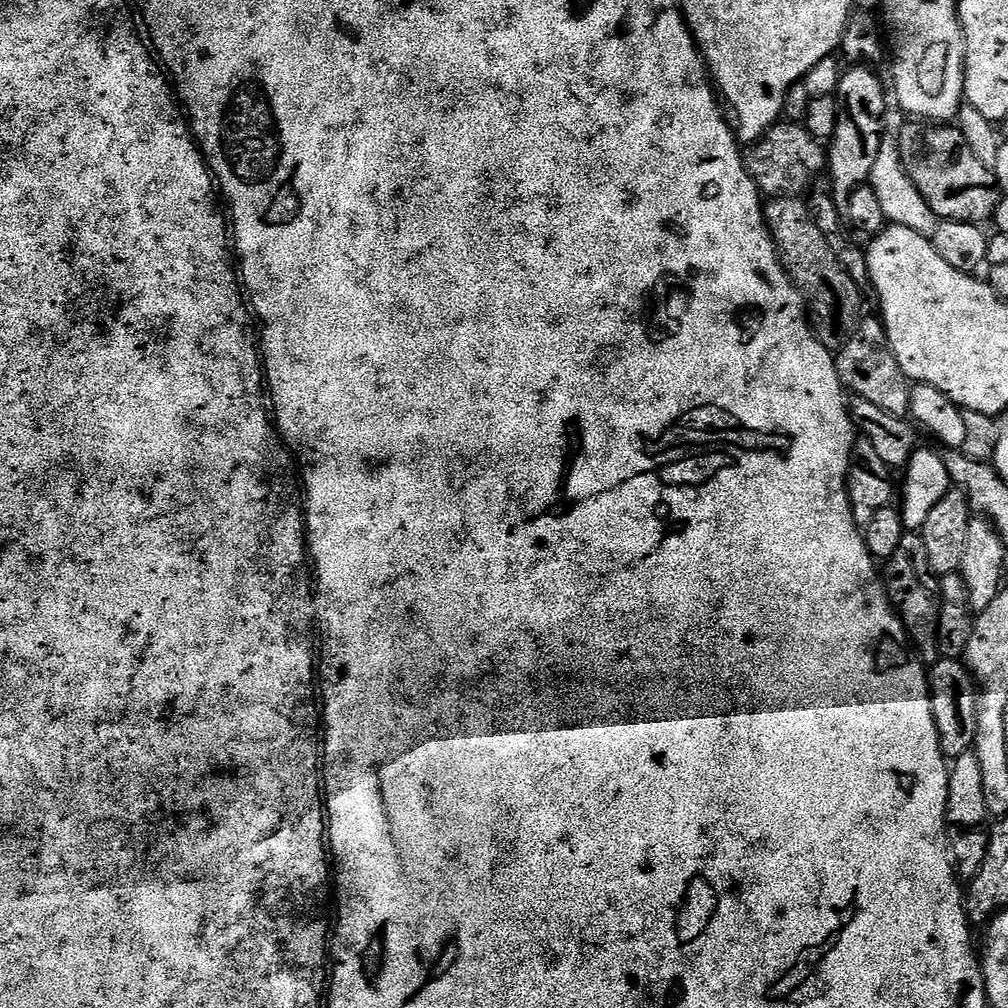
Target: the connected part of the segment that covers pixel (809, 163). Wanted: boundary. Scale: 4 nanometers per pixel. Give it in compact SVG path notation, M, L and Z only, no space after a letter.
M777 122L759 137L751 145L752 149L747 149L744 152L744 165L746 170L754 179L756 183L760 185L761 189L768 194L787 194L790 196L799 197L804 191L810 179L814 175L825 171L827 167L827 151L825 147L808 132L807 127L800 122Z

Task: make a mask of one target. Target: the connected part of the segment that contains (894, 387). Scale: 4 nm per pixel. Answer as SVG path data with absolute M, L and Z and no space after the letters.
M865 315L852 331L852 337L844 341L843 346L835 353L836 373L841 384L853 397L886 410L886 414L907 417L912 384L902 366L898 366L898 358L894 358L890 350L883 323L873 316Z

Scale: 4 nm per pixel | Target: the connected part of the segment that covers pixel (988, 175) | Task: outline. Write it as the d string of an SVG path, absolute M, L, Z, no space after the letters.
M908 123L912 124L902 125L898 135L902 166L906 174L910 174L910 182L918 186L918 194L926 198L926 206L930 206L940 220L965 220L979 225L983 225L984 220L991 221L996 214L996 205L1002 199L995 171L978 162L959 127Z

